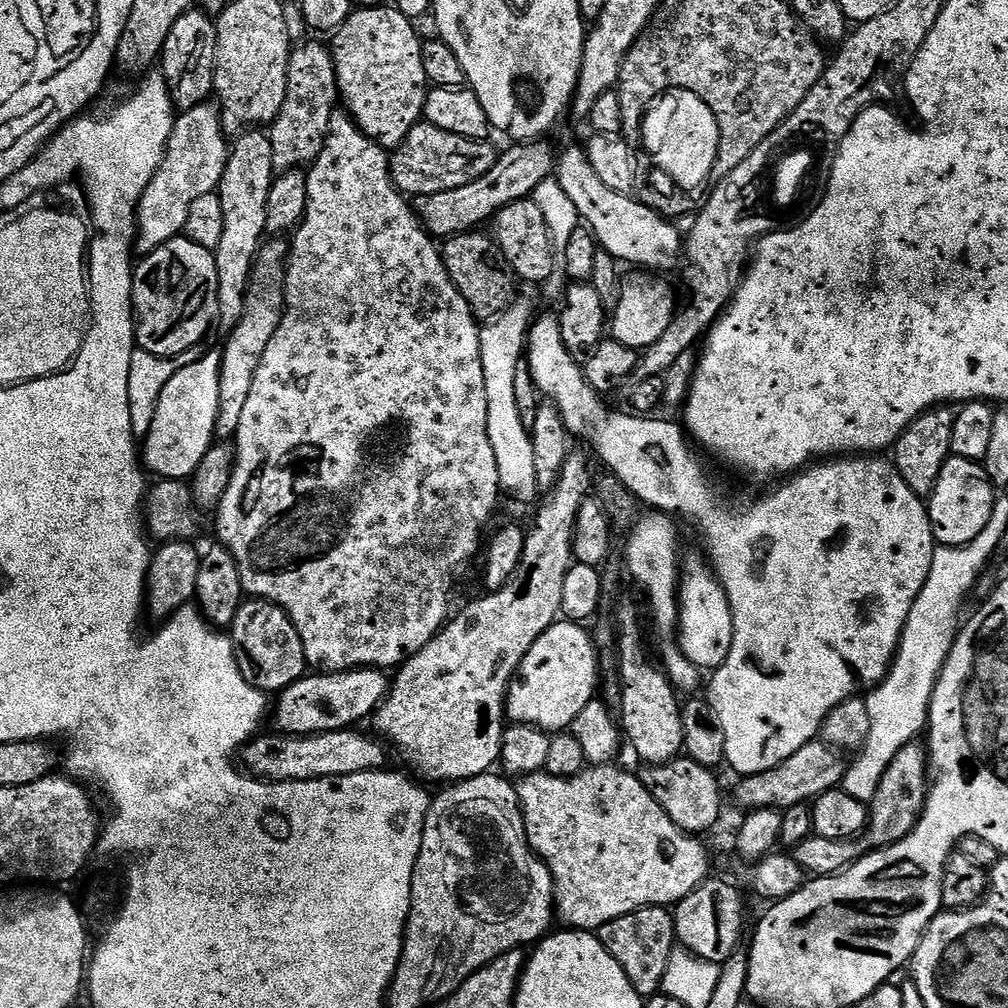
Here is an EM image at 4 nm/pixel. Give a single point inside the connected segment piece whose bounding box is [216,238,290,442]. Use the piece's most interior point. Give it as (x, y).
(264, 310)

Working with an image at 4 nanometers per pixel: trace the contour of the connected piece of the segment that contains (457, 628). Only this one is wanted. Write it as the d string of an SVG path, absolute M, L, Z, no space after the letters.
M573 451L566 458L566 462L560 471L560 477L556 479L556 487L543 497L542 503L539 505L540 513L536 516L536 528L528 528L524 538L524 549L522 550L522 562L518 562L518 570L514 570L514 574L508 580L506 586L502 586L502 590L497 592L488 592L484 594L481 600L476 600L473 604L468 604L460 613L457 611L455 615L449 619L448 623L440 629L440 632L430 642L426 642L426 646L422 646L422 650L418 650L418 654L414 654L409 660L405 660L399 665L398 671L395 673L394 679L391 681L388 697L380 703L379 708L374 713L374 721L376 720L375 731L393 749L400 748L400 752L425 776L428 780L448 780L444 782L459 782L469 780L475 776L483 776L493 771L492 767L497 767L500 759L500 751L502 750L502 734L506 727L506 701L508 698L508 688L512 684L512 679L516 676L518 666L522 662L522 658L526 658L526 654L534 646L534 642L538 642L538 638L552 624L557 623L558 617L561 615L560 607L562 606L562 586L566 583L566 574L574 563L572 554L572 535L574 534L574 524L578 518L578 512L584 500L589 499L590 493L594 488L594 471L588 465L587 451Z

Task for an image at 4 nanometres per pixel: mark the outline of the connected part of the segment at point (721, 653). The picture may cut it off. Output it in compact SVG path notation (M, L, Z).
M703 559L685 567L678 589L680 601L680 626L678 639L684 656L697 670L715 670L730 654L734 642L734 622L726 590L720 584L716 573Z

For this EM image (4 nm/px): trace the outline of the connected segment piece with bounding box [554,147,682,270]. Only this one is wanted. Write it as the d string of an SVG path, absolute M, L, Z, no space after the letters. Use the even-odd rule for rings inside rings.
M583 147L561 151L554 176L559 180L562 190L566 190L566 194L574 202L581 221L592 229L597 245L603 251L610 253L616 261L624 263L625 260L626 263L632 264L628 266L643 266L648 270L664 270L660 268L670 267L675 262L676 255L679 252L681 255L682 232L672 225L675 223L669 222L647 203L636 198L631 200L633 198L631 195L610 190L610 186L606 186L606 182L602 182L602 178L598 178L598 174L594 174L594 166L588 161L587 151Z

